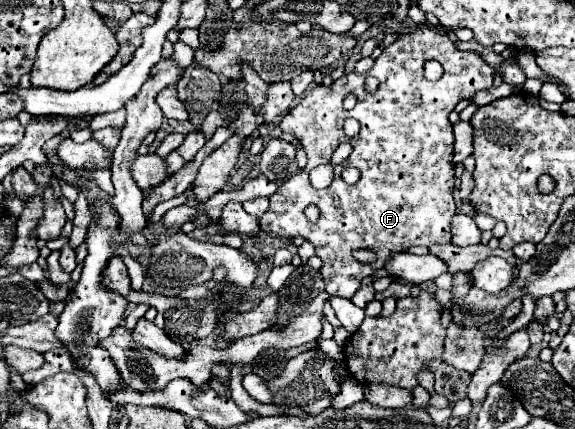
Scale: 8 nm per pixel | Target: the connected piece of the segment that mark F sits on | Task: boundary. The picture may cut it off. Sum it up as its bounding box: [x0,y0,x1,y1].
[258,24,494,298]

